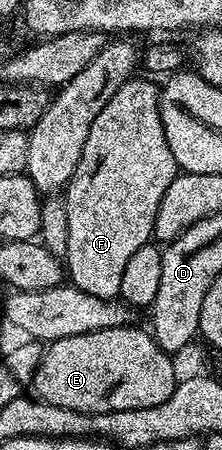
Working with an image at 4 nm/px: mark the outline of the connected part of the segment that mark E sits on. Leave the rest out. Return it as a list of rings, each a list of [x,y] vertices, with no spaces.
[[[136,326],[93,330],[89,334],[73,334],[73,338],[50,341],[44,347],[43,357],[35,367],[33,392],[45,404],[65,406],[74,412],[116,412],[157,406],[173,394],[177,383],[172,353],[161,350],[150,331]]]

